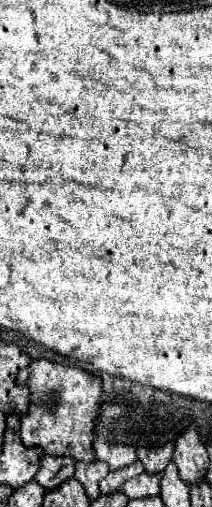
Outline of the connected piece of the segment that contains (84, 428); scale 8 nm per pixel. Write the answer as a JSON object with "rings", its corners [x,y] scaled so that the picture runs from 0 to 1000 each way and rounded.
{"rings":[[[170,710],[104,726],[85,738],[85,757],[123,757],[160,777],[274,777],[274,797],[226,805],[189,797],[142,797],[132,817],[104,824],[94,864],[132,884],[198,884],[217,895],[340,899],[358,907],[443,907],[443,824],[462,821],[462,797],[481,781],[472,750],[387,726],[340,726],[226,710]]]}

